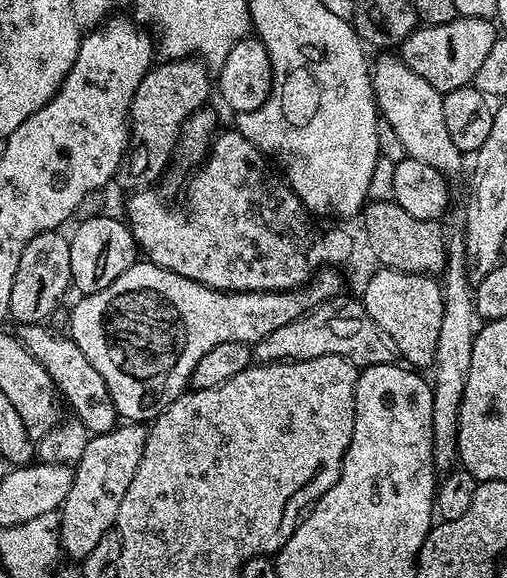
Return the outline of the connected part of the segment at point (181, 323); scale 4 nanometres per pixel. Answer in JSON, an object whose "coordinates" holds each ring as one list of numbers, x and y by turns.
{"coordinates":[[137,261,129,269,125,269,125,273,121,273,121,277,117,277,117,281,113,281,113,285,109,285,109,289,101,289,92,295,84,295,78,300,80,303,71,311,69,338,77,345,77,349,81,349,81,353,85,353,89,365,93,365,93,369,97,369,97,373,101,373,101,377,105,379,105,385,109,387,109,393,113,397,113,405,117,409,119,419,123,421,150,421,158,417,176,397,188,390,193,368,197,366,197,361,201,361,201,357,205,357,205,353,209,353,209,349,213,349,213,345,221,345,221,341,241,341,254,345,257,341,269,337,269,333,273,333,273,329,281,329,281,325,289,325,289,321,301,317,317,304,323,303,327,299,336,298,342,292,339,290,343,287,343,279,335,271,338,270,320,269,315,272,306,286,293,291,214,291,211,287,201,285,197,281,189,281,169,269,161,269,153,262]]}

